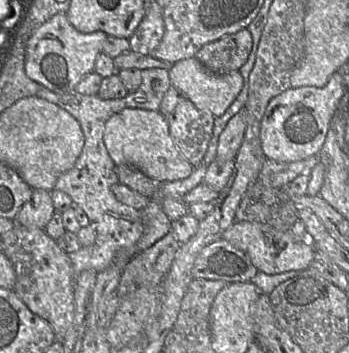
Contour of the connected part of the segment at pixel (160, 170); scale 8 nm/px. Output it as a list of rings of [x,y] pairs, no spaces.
[[[126,108],[114,114],[105,124],[104,143],[117,166],[132,166],[158,182],[182,180],[194,170],[174,144],[166,117],[160,111]]]

